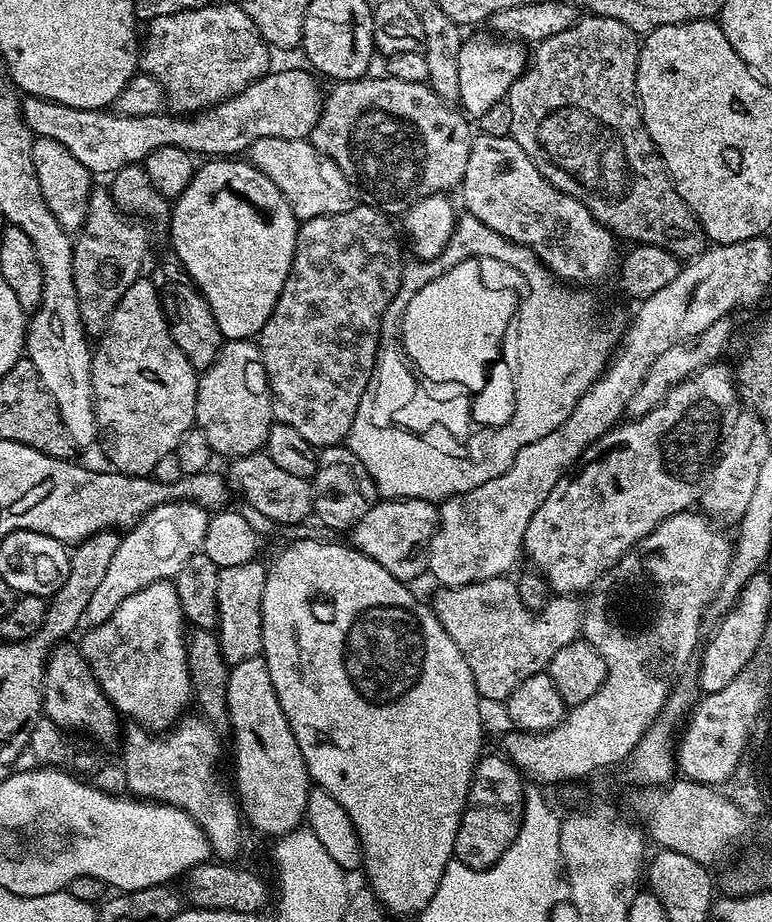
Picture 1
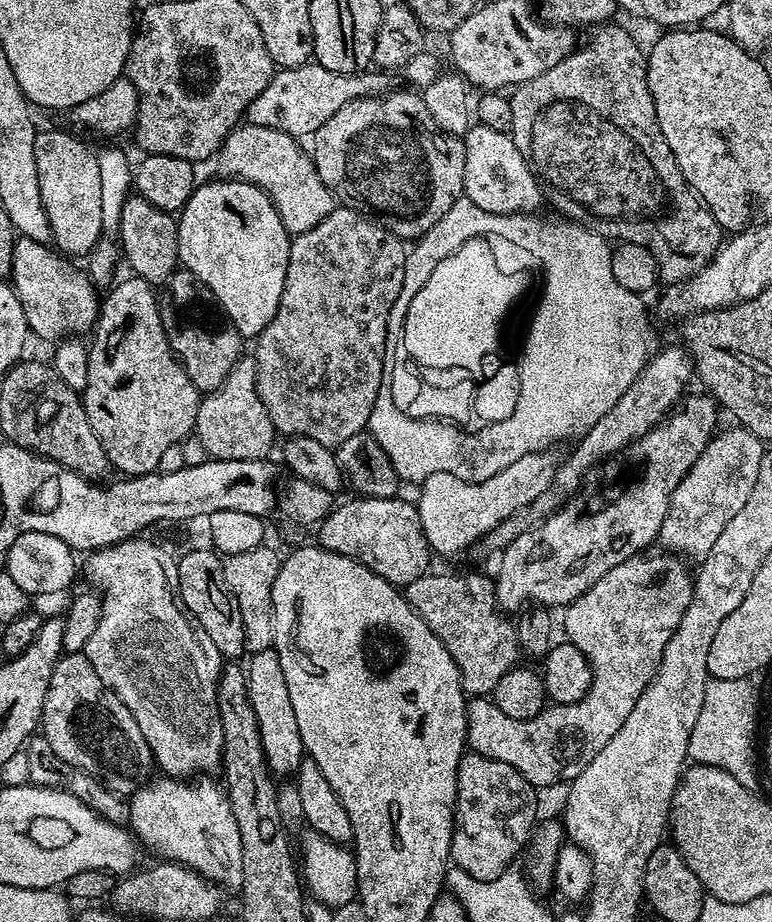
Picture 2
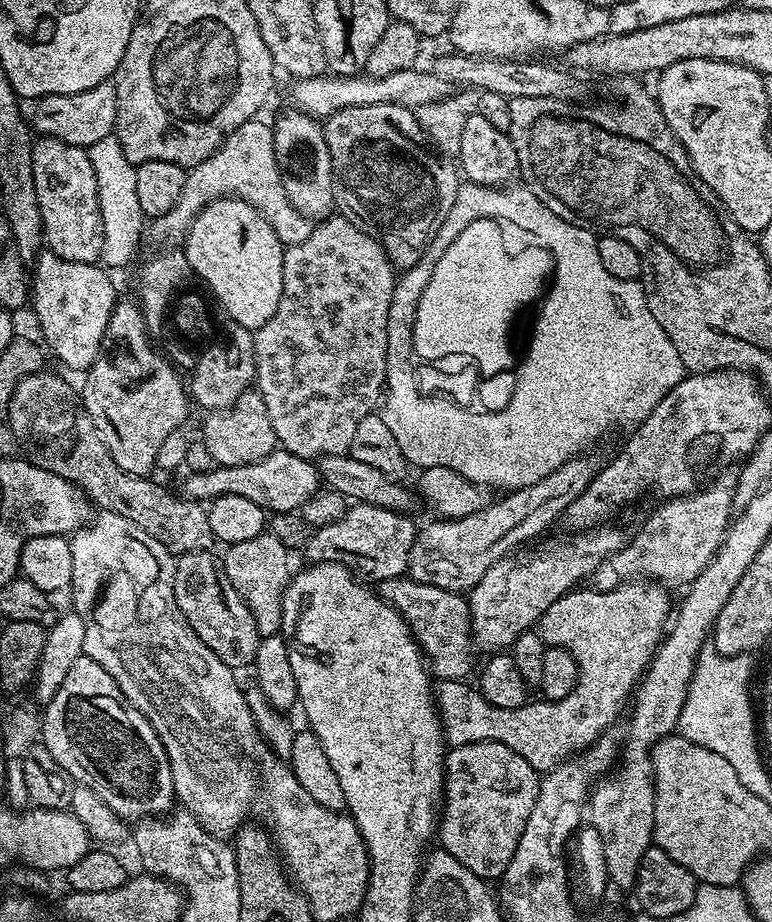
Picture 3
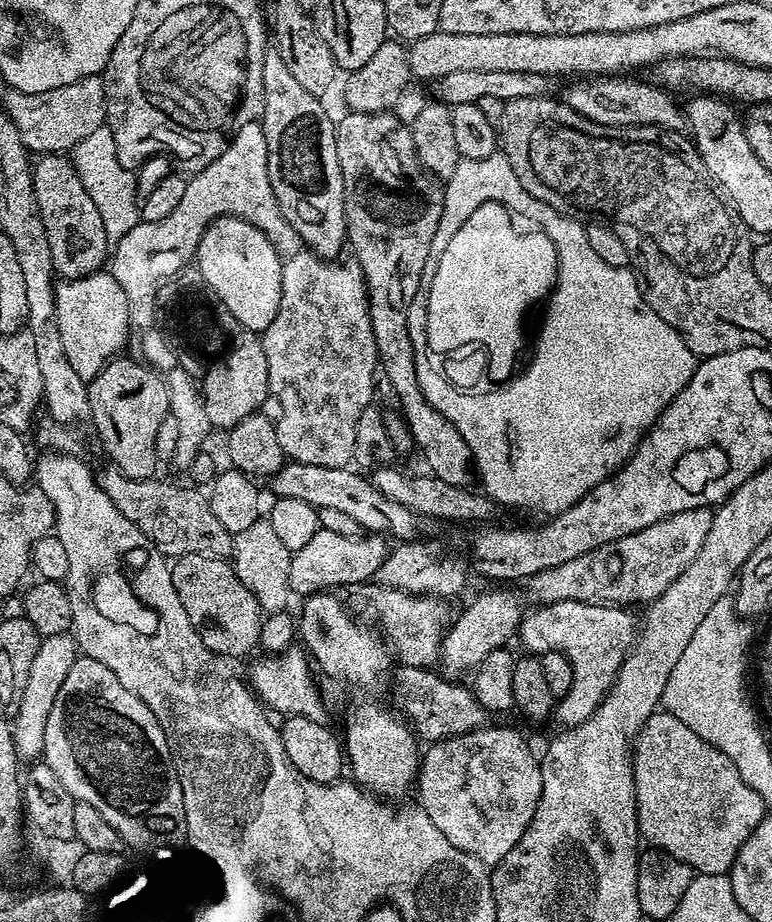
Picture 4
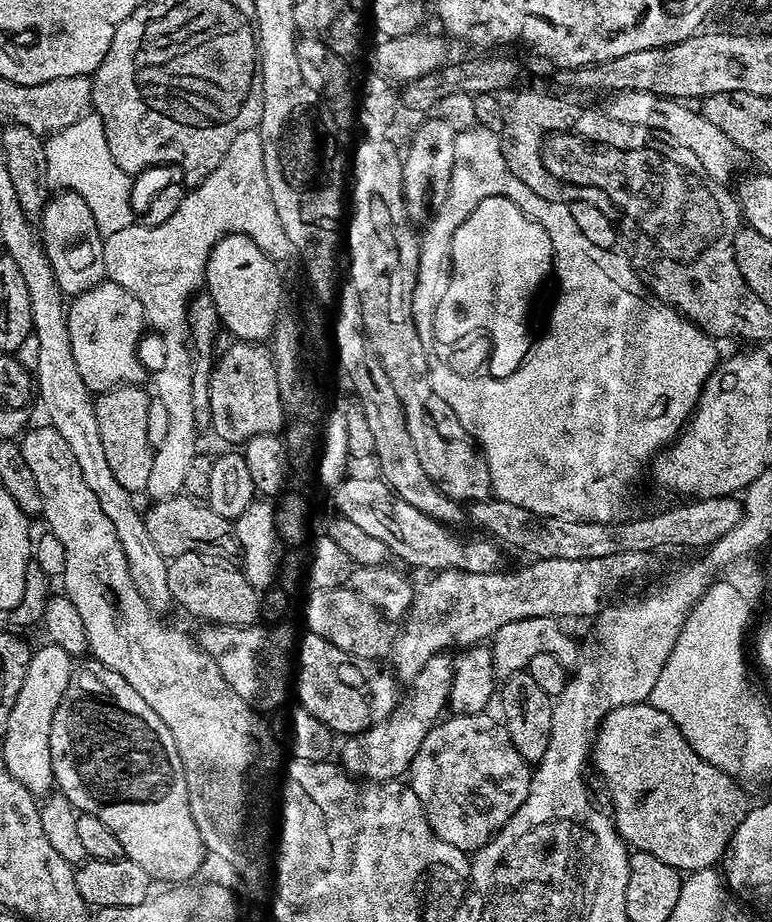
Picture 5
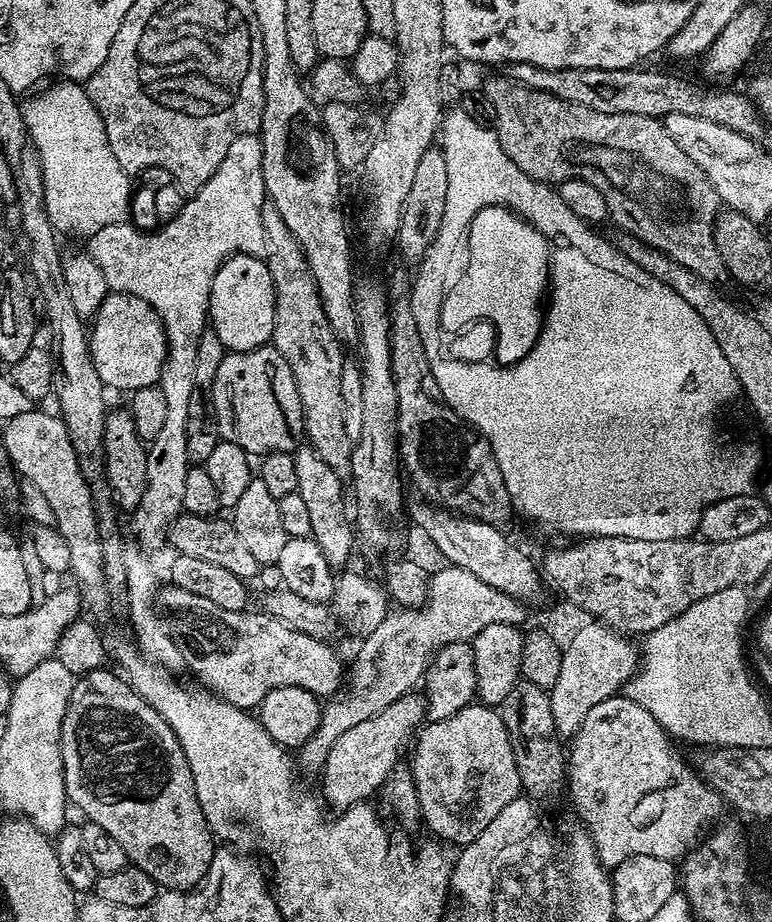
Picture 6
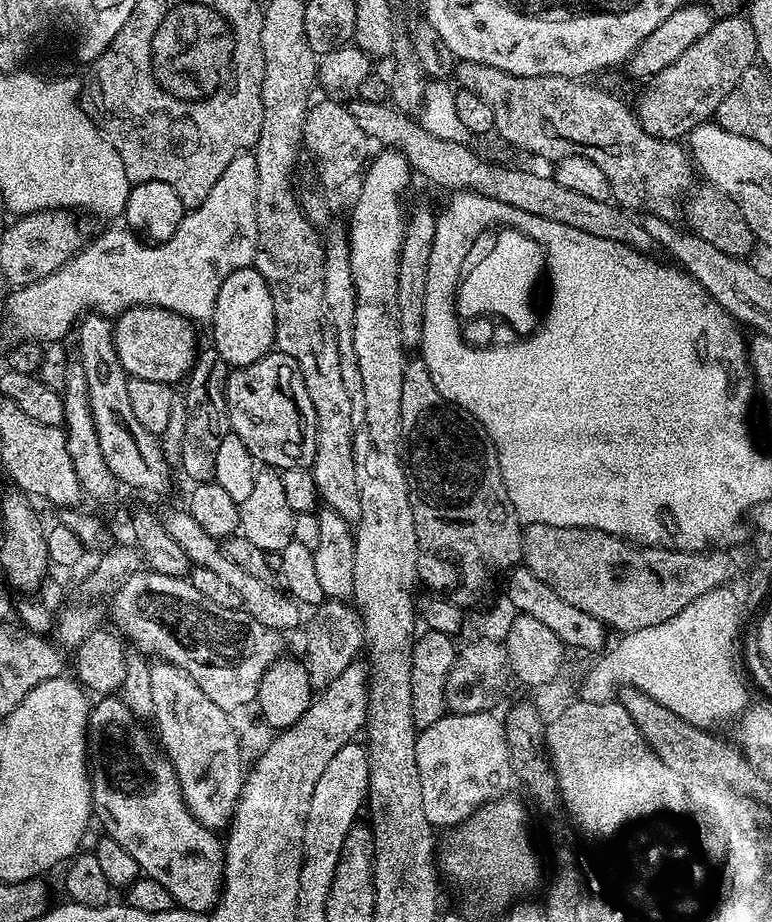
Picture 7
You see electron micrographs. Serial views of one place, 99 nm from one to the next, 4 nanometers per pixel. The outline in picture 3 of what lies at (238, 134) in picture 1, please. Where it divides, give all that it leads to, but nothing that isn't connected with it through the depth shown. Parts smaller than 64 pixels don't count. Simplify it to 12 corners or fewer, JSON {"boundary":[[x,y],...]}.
{"boundary":[[423,67],[386,76],[325,74],[291,86],[293,109],[415,109],[453,95]]}

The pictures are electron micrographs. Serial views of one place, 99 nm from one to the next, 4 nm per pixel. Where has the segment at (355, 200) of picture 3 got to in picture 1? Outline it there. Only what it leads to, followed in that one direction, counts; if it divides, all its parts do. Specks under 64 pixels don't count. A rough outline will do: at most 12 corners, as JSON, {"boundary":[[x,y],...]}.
{"boundary":[[387,74],[327,89],[312,145],[389,217],[459,189],[469,117]]}

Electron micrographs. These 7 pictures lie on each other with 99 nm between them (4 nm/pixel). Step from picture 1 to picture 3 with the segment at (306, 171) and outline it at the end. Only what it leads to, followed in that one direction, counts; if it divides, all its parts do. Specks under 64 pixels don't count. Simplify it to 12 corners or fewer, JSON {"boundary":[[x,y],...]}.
{"boundary":[[242,122],[155,217],[183,237],[207,204],[257,208],[286,246],[313,221],[290,202],[272,124]]}

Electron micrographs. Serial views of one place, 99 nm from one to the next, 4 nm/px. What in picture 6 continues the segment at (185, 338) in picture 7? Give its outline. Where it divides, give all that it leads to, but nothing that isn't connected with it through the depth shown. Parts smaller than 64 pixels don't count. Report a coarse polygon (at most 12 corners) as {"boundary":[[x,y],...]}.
{"boundary":[[109,291],[90,320],[105,389],[160,384],[164,323],[142,298]]}

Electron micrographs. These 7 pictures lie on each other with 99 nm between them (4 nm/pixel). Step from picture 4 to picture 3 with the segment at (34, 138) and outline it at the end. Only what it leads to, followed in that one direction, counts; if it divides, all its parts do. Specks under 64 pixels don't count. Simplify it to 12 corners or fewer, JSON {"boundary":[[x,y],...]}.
{"boundary":[[116,85],[41,96],[40,136],[89,149],[115,133]]}

